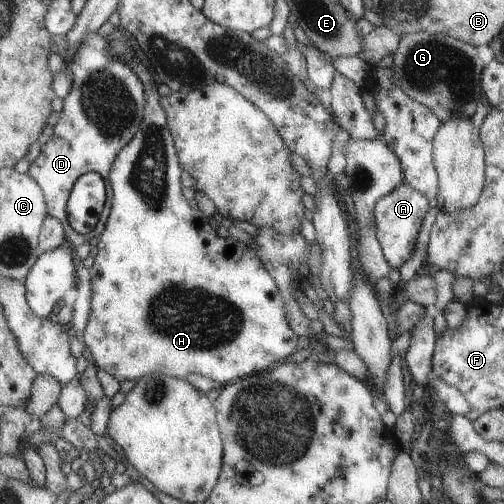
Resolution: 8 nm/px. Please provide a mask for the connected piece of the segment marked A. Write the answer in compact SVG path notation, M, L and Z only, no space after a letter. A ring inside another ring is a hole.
M401 183L394 188L389 194L384 194L376 200L373 207L373 214L377 220L377 228L379 228L379 242L382 244L387 260L391 262L393 268L403 266L407 260L411 260L411 254L415 250L415 240L419 236L419 230L423 226L423 220L429 212L428 196L420 193L414 186Z

